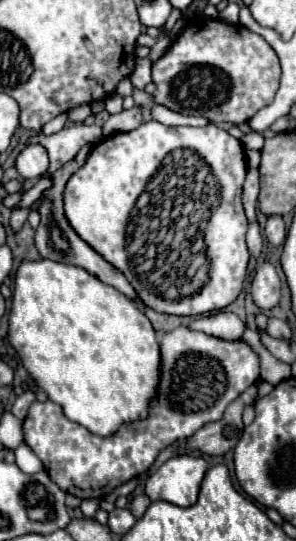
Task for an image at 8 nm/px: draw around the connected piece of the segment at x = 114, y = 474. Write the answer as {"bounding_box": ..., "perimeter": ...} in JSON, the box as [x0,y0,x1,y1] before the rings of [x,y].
{"bounding_box":[24,327,260,499],"perimeter":[[[178,327],[178,329],[170,331],[170,333],[162,333],[162,335],[160,335],[160,361],[162,361],[162,363],[160,363],[158,393],[156,393],[156,397],[152,397],[150,403],[148,403],[148,405],[150,405],[150,407],[148,407],[148,417],[146,417],[146,419],[138,419],[138,421],[124,423],[124,425],[122,425],[114,435],[110,435],[110,437],[98,437],[98,435],[90,433],[86,427],[82,427],[82,425],[70,421],[70,419],[62,413],[62,407],[56,405],[56,403],[52,403],[52,401],[46,401],[46,403],[34,401],[34,403],[30,405],[28,415],[26,415],[26,419],[24,419],[24,441],[26,441],[26,445],[40,457],[40,461],[44,463],[44,469],[48,471],[50,479],[52,479],[54,483],[58,483],[58,487],[60,487],[62,491],[66,491],[66,493],[70,493],[70,495],[76,495],[76,497],[80,497],[80,499],[90,499],[90,497],[102,499],[102,497],[106,497],[106,495],[112,493],[118,485],[122,485],[122,483],[126,483],[126,481],[130,481],[130,479],[134,479],[134,477],[146,473],[146,471],[152,467],[152,463],[156,461],[156,457],[160,455],[162,449],[166,449],[166,447],[172,445],[174,441],[186,441],[186,439],[190,439],[200,427],[204,427],[204,425],[208,425],[208,423],[212,423],[212,421],[222,419],[226,407],[228,407],[242,391],[246,391],[246,389],[260,377],[260,361],[258,361],[258,355],[250,349],[248,343],[244,343],[244,341],[224,341],[224,339],[218,339],[218,337],[200,333],[200,331],[192,331],[192,329],[188,329],[188,327]]]}

